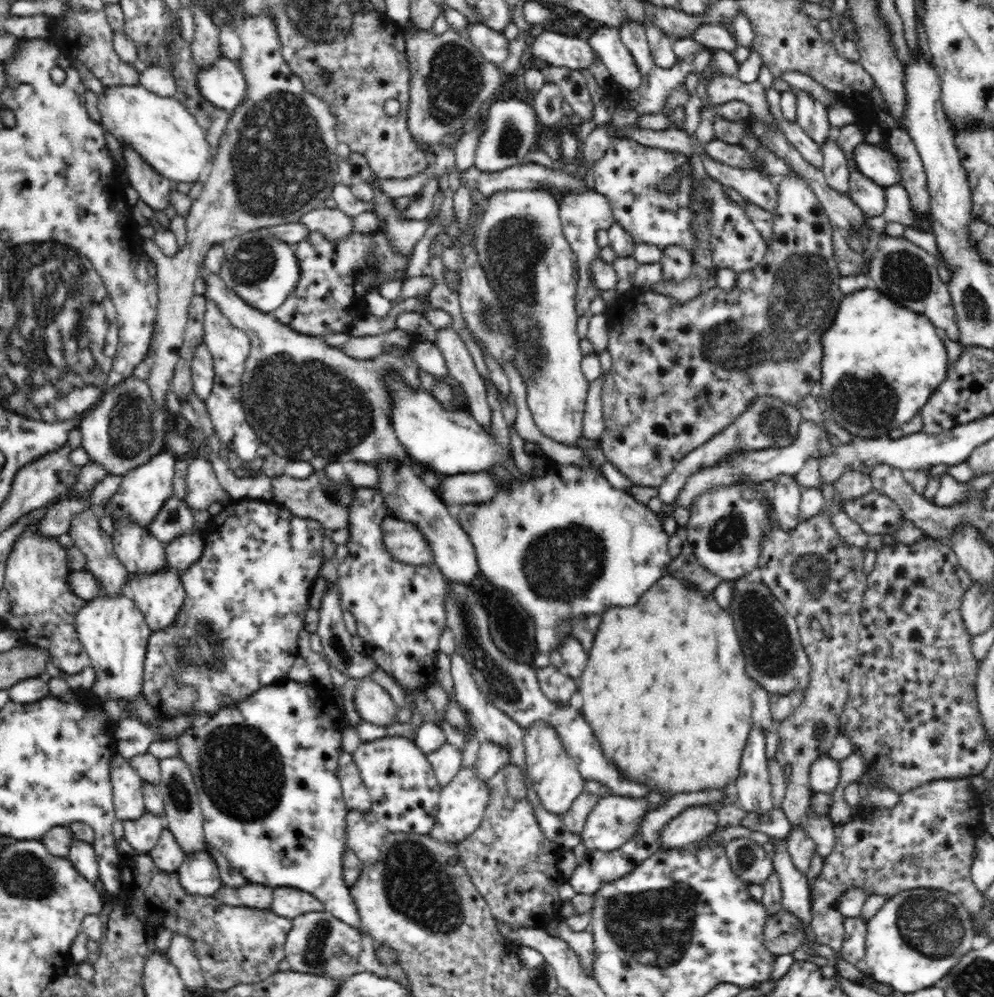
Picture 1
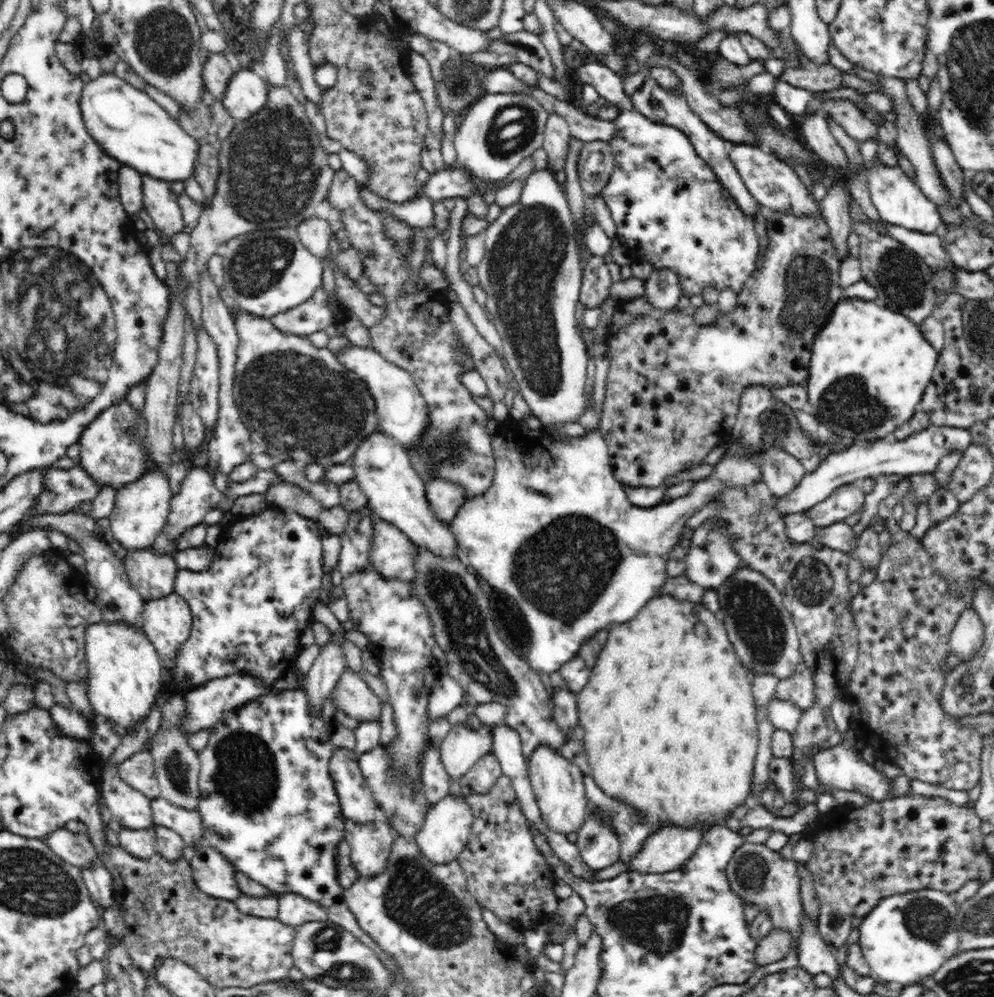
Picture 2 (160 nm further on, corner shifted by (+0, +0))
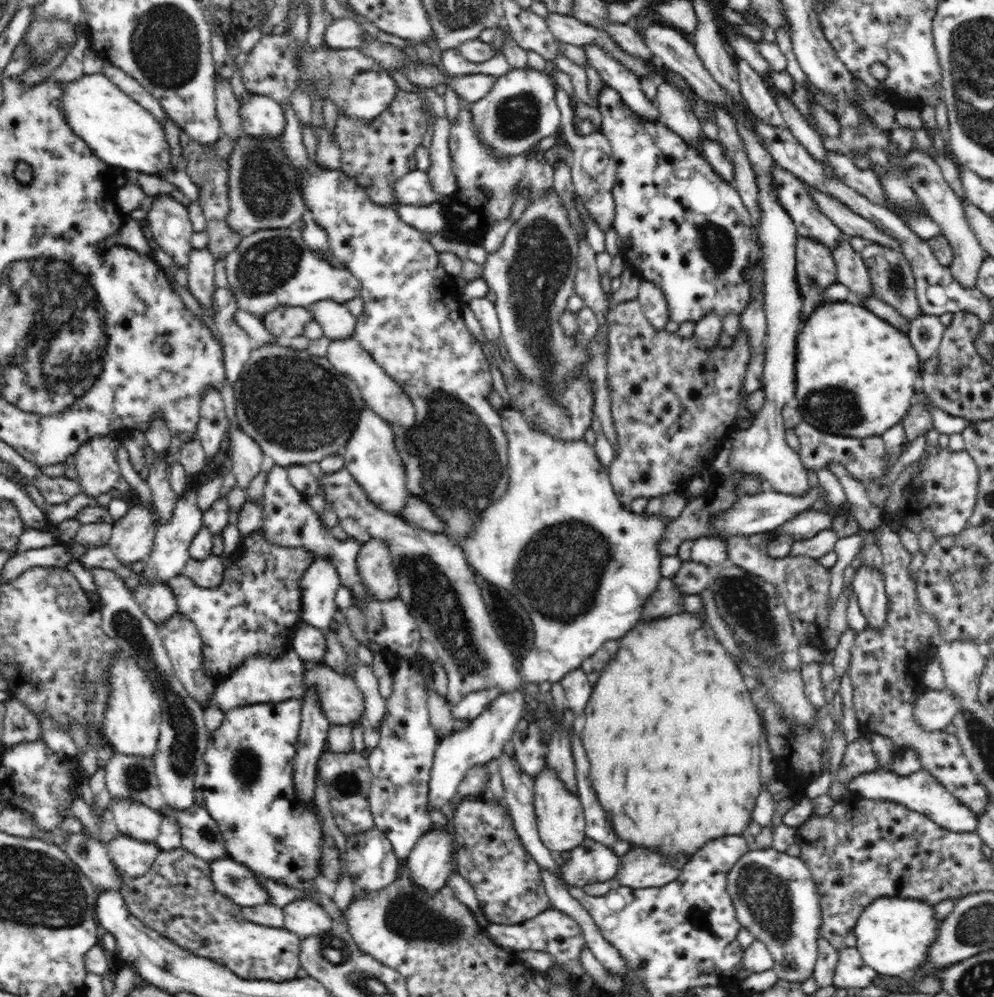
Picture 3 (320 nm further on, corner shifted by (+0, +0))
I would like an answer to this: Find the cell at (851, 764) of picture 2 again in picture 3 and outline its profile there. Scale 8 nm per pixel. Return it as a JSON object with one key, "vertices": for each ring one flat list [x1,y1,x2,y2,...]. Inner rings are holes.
{"vertices":[[919,769,911,772,911,776,899,776,891,770,876,771,858,776,848,782,850,792,856,793,861,799,888,800,904,804,908,809,925,814,938,826,948,828,952,832,975,832,978,824,977,815,964,807,942,784,930,775,930,772]]}

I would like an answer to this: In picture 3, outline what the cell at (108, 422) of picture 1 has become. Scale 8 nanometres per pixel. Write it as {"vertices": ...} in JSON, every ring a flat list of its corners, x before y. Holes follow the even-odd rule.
{"vertices":[[120,432,88,439,86,444,78,448,74,454,77,481,81,492,89,497,100,496,110,490,120,490,122,499,130,502,135,494,119,473,115,452,122,446,123,439,116,434]]}

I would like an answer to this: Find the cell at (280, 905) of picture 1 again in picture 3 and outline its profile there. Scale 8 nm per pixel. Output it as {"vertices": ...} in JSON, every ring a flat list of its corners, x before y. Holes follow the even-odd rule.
{"vertices":[[310,898,292,900,283,908,283,915,283,928,300,938,328,932,333,923,332,917,326,910]]}

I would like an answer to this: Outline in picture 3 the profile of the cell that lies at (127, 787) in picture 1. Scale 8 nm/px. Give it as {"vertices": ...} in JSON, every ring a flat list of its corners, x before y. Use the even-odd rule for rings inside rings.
{"vertices":[[112,801,108,807,121,836,129,836,140,842,154,842,160,832,163,815,137,801]]}

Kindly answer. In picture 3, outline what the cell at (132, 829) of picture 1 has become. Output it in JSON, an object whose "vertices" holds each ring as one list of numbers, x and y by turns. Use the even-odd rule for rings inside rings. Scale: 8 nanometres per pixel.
{"vertices":[[121,835,107,842,105,847,113,865,130,878,145,876,160,851,154,842,140,842]]}

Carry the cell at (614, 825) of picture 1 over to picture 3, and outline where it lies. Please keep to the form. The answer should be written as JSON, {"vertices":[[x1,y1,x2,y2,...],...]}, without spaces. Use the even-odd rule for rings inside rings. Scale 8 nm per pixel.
{"vertices":[[588,837,565,858,565,865,560,869,562,881,582,889,592,882,610,882,621,864,620,856]]}

